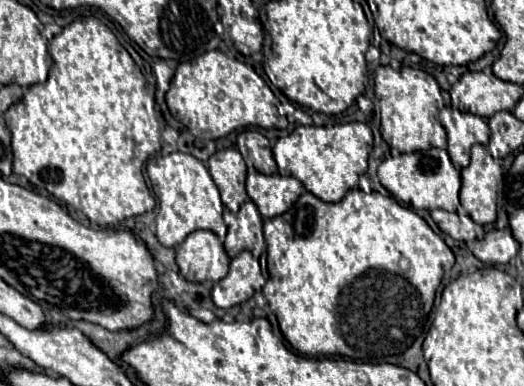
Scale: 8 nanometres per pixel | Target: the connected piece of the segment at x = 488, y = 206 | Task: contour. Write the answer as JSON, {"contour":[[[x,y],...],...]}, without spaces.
{"contour":[[[483,145],[471,147],[471,163],[461,171],[461,179],[463,179],[463,185],[461,185],[459,197],[461,197],[463,209],[469,213],[469,217],[479,225],[489,225],[496,221],[495,201],[497,201],[498,188],[504,180],[504,175],[500,163],[491,157],[487,147],[483,147]]]}

